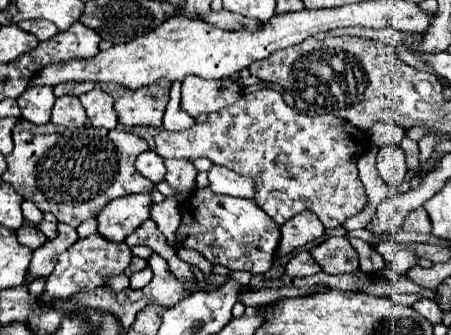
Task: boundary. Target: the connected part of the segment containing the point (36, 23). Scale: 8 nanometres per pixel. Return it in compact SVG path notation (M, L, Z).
M23 20L19 24L19 28L29 32L29 34L35 34L39 40L47 40L47 38L57 34L57 28L47 20Z

